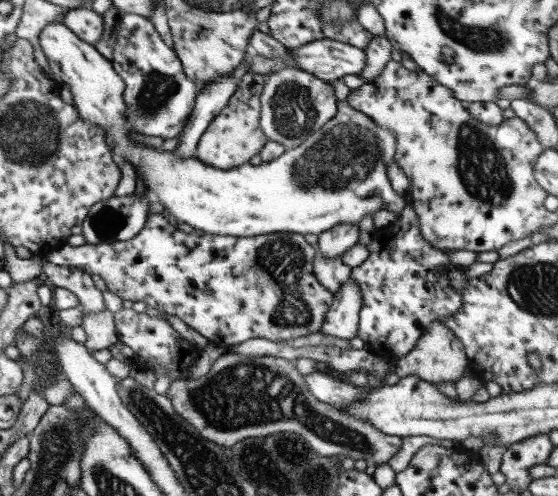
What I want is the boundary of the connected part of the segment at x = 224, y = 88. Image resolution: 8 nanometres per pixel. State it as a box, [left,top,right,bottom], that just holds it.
[174,75,239,157]

